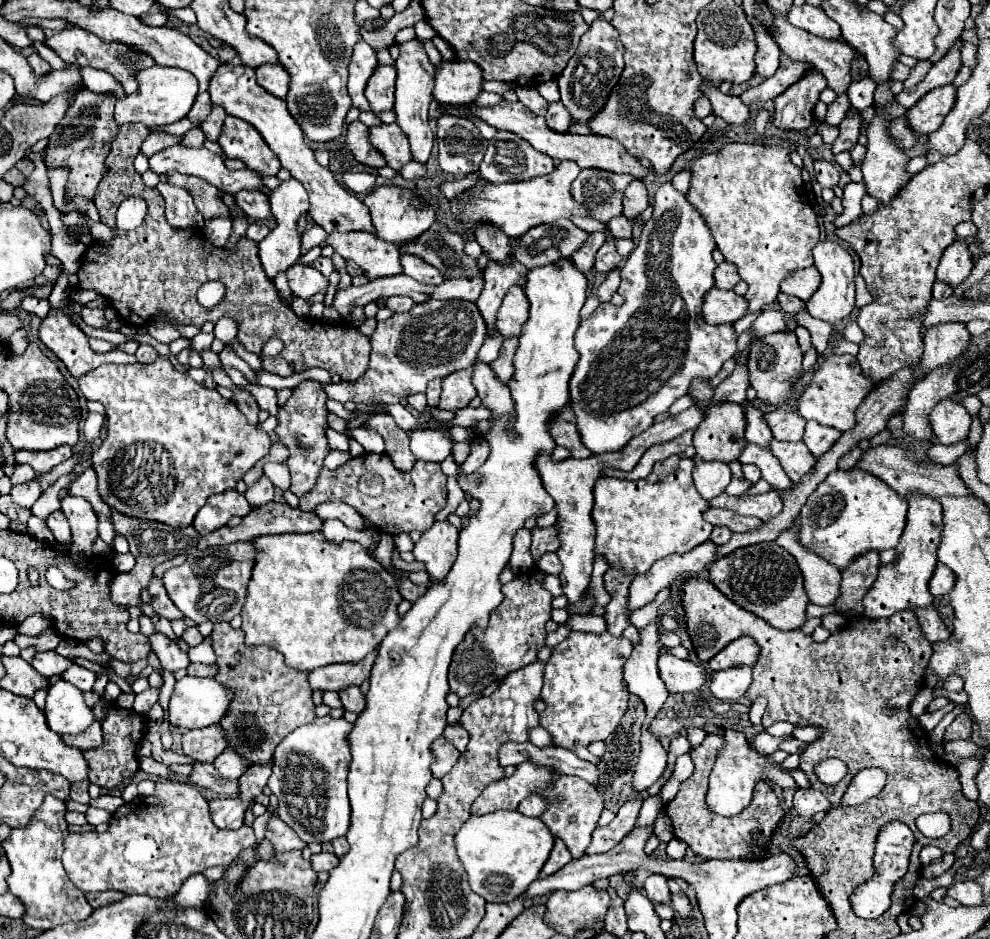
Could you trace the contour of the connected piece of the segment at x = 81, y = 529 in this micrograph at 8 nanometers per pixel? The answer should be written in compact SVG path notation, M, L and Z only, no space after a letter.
M67 494L61 500L61 510L65 518L69 520L71 532L73 532L73 546L69 554L77 562L77 566L85 566L85 560L93 556L91 546L95 542L97 534L97 516L91 508L91 504L85 498Z

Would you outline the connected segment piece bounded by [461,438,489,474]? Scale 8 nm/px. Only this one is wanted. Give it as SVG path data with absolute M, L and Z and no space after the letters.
M477 438L477 440L471 444L471 454L469 454L469 458L461 464L461 470L463 470L465 474L477 472L477 468L487 460L487 456L489 456L489 444L487 444L487 440Z

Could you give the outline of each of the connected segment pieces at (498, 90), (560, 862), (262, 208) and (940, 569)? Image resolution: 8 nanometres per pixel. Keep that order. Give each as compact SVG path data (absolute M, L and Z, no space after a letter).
M484 81L482 84L482 89L484 91L494 92L496 94L503 96L504 93L510 90L514 90L516 86L516 84L506 84L504 82L499 81Z
M555 840L555 846L551 850L551 856L549 860L545 862L539 878L547 878L551 874L555 874L557 870L561 870L567 862L571 862L571 856L569 856L569 850L565 848L565 844L561 844L561 840Z
M237 192L237 194L233 194L233 198L235 198L235 204L241 210L245 210L245 214L249 218L255 218L255 220L271 218L269 200L265 200L265 196L261 196L261 192Z
M937 564L931 580L929 580L929 592L933 596L945 596L949 594L949 588L953 588L953 572L949 572L949 568L945 568L945 564Z

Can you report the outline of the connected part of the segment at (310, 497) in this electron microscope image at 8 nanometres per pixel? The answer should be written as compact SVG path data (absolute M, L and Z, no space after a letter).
M363 454L359 458L351 458L337 470L323 468L315 486L301 496L301 508L315 510L315 506L323 502L339 500L353 506L361 516L369 518L381 532L425 532L433 526L435 514L447 504L445 484L447 476L441 472L439 464L417 462L411 472L401 472L393 466L387 454Z

